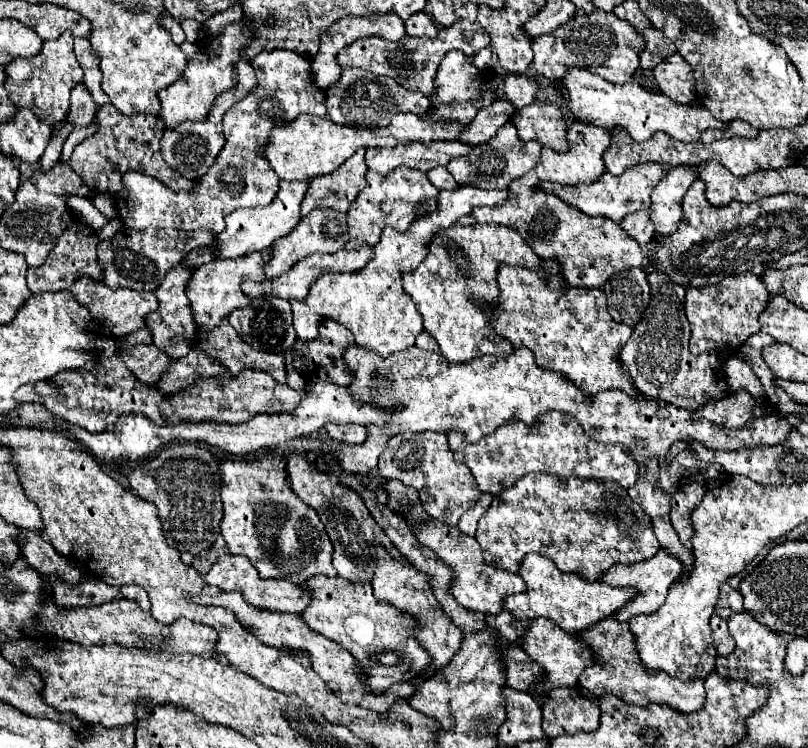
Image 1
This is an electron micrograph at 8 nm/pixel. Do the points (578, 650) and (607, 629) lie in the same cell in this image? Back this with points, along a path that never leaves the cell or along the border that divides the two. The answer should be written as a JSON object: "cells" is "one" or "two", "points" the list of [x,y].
{"cells":"two","points":[[579,633],[580,638],[584,639],[594,649],[596,654],[599,654],[599,660],[595,665],[586,668],[583,674],[580,674],[579,683]]}

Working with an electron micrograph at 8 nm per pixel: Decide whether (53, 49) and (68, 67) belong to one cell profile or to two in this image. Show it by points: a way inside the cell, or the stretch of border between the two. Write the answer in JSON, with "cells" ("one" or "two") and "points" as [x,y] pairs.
{"cells":"one","points":[[56,61]]}

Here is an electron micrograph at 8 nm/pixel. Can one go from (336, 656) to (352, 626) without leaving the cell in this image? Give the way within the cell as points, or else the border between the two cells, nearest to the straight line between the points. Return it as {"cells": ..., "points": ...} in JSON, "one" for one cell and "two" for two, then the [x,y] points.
{"cells":"two","points":[[302,613],[304,622],[312,630],[341,644],[352,654],[360,663],[360,668],[362,669],[361,679],[377,693]]}

